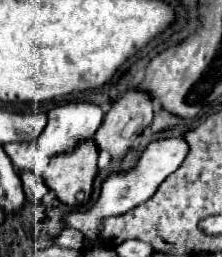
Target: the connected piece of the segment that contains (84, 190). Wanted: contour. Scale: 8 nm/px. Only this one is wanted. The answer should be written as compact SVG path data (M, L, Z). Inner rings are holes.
M93 141L81 143L73 153L53 157L45 167L43 181L57 193L61 203L77 207L81 205L79 199L89 201L93 193L93 183L99 173L97 157L99 151Z

